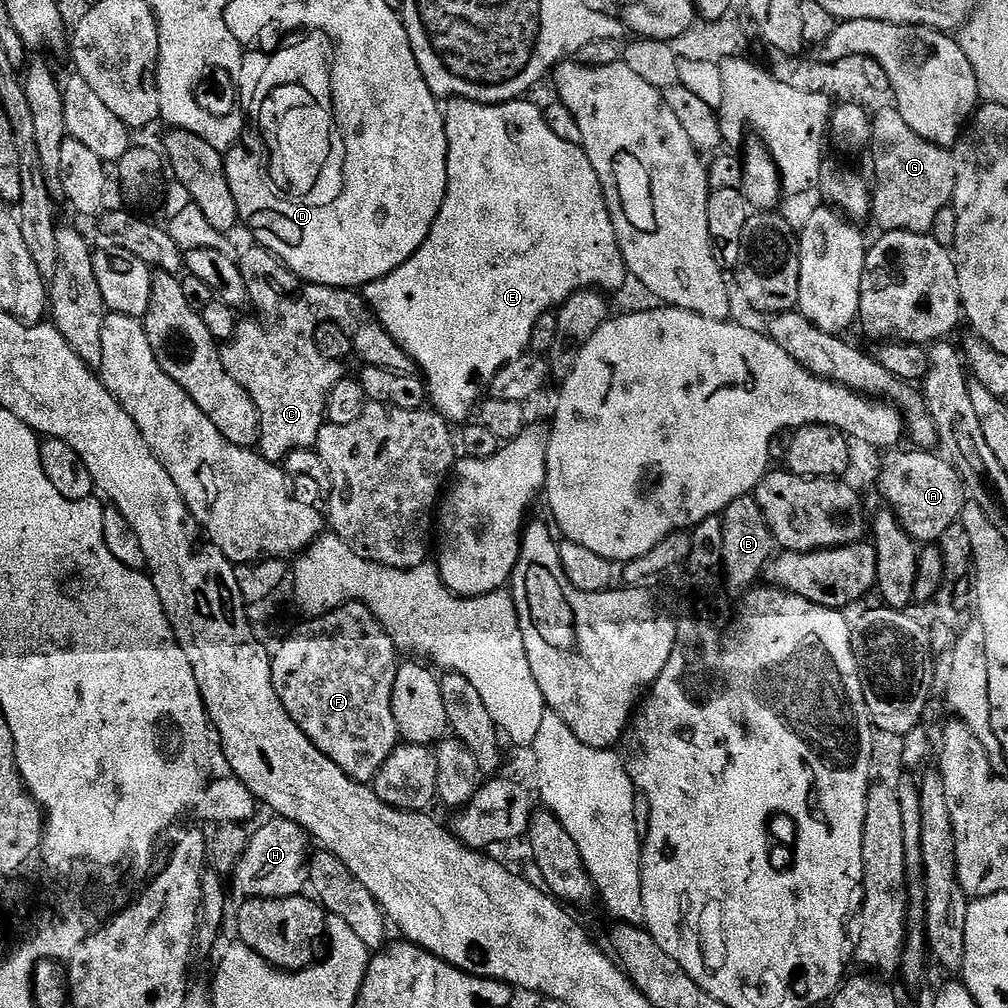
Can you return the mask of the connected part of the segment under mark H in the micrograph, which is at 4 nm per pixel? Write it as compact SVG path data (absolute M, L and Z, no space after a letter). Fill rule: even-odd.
M271 818L248 838L245 852L241 854L230 884L236 887L240 898L265 900L266 898L286 898L298 896L305 891L309 879L310 837L302 826L289 820ZM232 879L232 882L231 882Z

